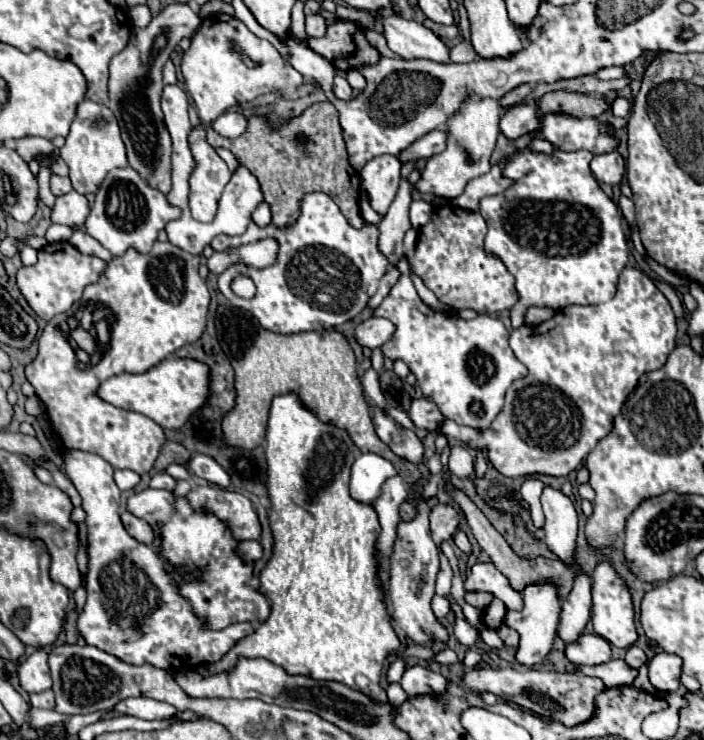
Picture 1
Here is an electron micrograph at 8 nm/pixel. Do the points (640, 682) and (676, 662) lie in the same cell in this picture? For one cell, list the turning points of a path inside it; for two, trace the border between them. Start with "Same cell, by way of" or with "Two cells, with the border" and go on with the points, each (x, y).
Two cells, with the border (647, 665), (650, 683), (653, 684), (653, 686), (657, 688), (658, 691)

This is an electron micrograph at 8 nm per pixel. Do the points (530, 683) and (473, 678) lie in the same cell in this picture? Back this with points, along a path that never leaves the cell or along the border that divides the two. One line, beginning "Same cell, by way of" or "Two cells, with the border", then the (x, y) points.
Same cell, by way of (481, 680)

